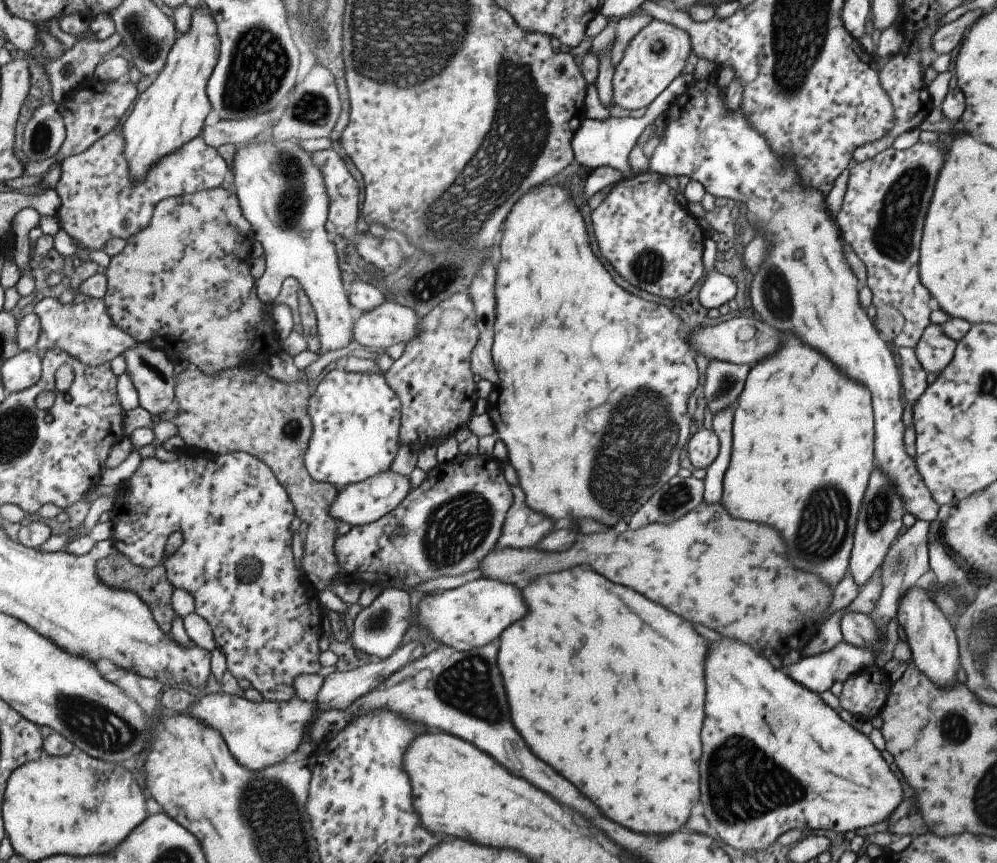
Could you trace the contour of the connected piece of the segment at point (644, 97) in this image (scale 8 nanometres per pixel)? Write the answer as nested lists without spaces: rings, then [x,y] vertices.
[[[652,19],[625,46],[611,78],[612,102],[621,109],[634,111],[649,107],[669,84],[681,74],[691,50],[689,34],[673,24]]]

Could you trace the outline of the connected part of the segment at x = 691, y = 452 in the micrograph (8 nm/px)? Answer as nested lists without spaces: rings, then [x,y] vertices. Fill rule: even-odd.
[[[700,428],[689,438],[684,454],[689,456],[693,469],[707,469],[719,450],[717,436],[711,430]]]

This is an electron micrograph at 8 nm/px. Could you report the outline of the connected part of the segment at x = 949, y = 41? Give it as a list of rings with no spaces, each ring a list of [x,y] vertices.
[[[971,10],[961,14],[957,20],[938,28],[931,38],[931,54],[933,58],[941,54],[949,54],[959,46],[967,28],[981,16],[981,10]]]

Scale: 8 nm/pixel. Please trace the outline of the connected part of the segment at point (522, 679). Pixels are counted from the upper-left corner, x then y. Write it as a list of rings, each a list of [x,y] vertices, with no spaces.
[[[585,566],[539,576],[531,580],[527,586],[523,586],[519,592],[527,606],[527,614],[501,632],[497,642],[497,658],[495,658],[503,680],[513,728],[521,734],[527,748],[537,758],[541,758],[557,774],[561,774],[567,782],[571,782],[585,798],[589,798],[599,808],[603,816],[613,820],[615,824],[621,824],[623,828],[633,830],[637,834],[655,834],[655,836],[677,830],[687,820],[699,796],[697,760],[701,756],[699,730],[705,718],[703,716],[703,696],[705,696],[703,666],[707,654],[707,641],[685,619],[681,620],[679,616],[645,600],[643,596],[635,594],[629,588],[611,584],[609,580],[605,580],[603,576],[599,576],[597,572]]]

